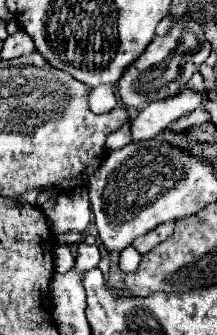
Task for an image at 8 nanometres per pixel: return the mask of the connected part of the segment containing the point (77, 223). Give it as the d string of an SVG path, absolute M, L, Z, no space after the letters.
M81 188L79 192L63 192L59 194L55 206L45 212L51 230L53 232L65 232L65 230L85 230L91 218L91 206L87 188Z

